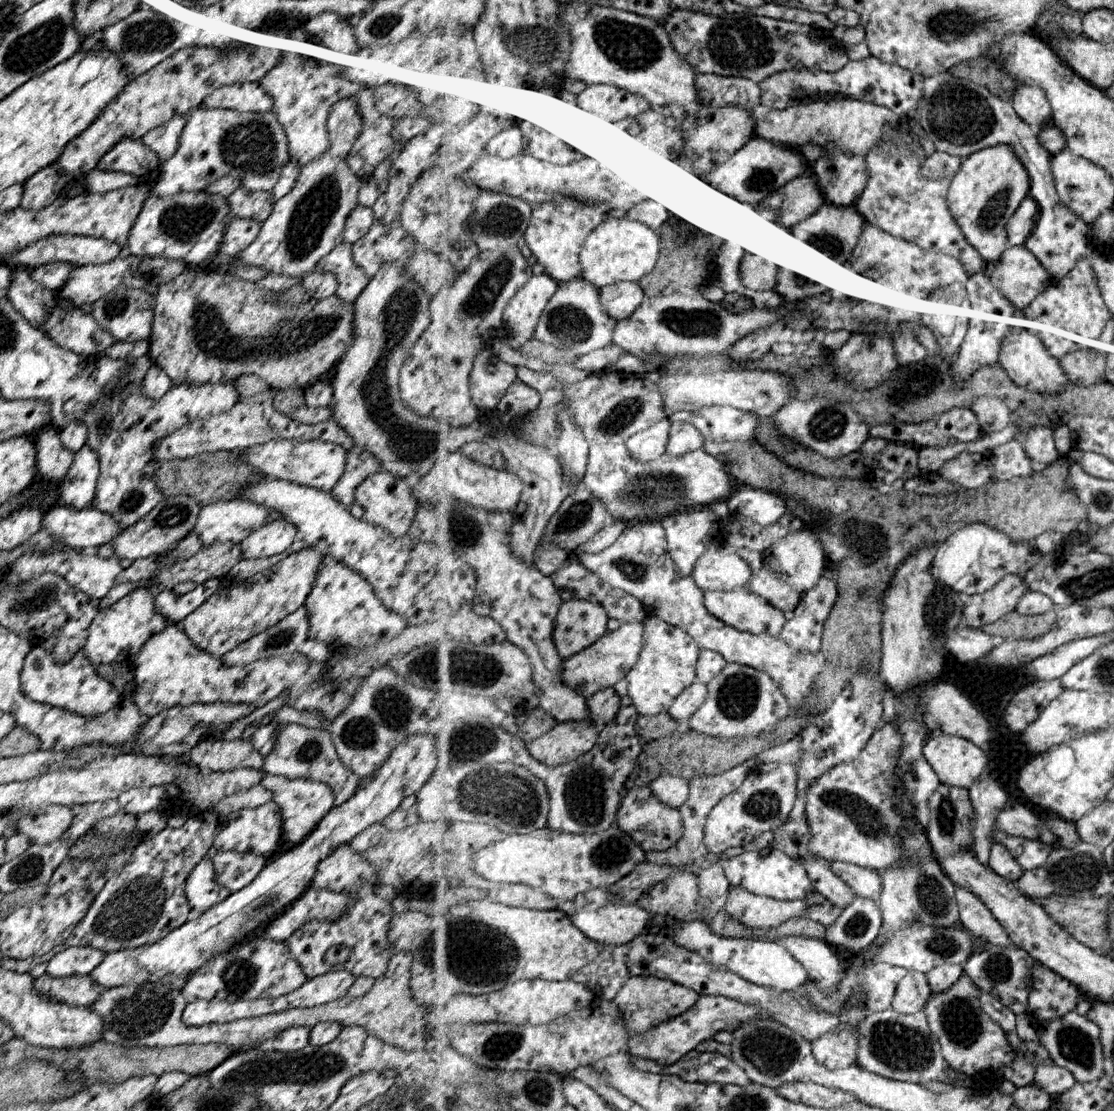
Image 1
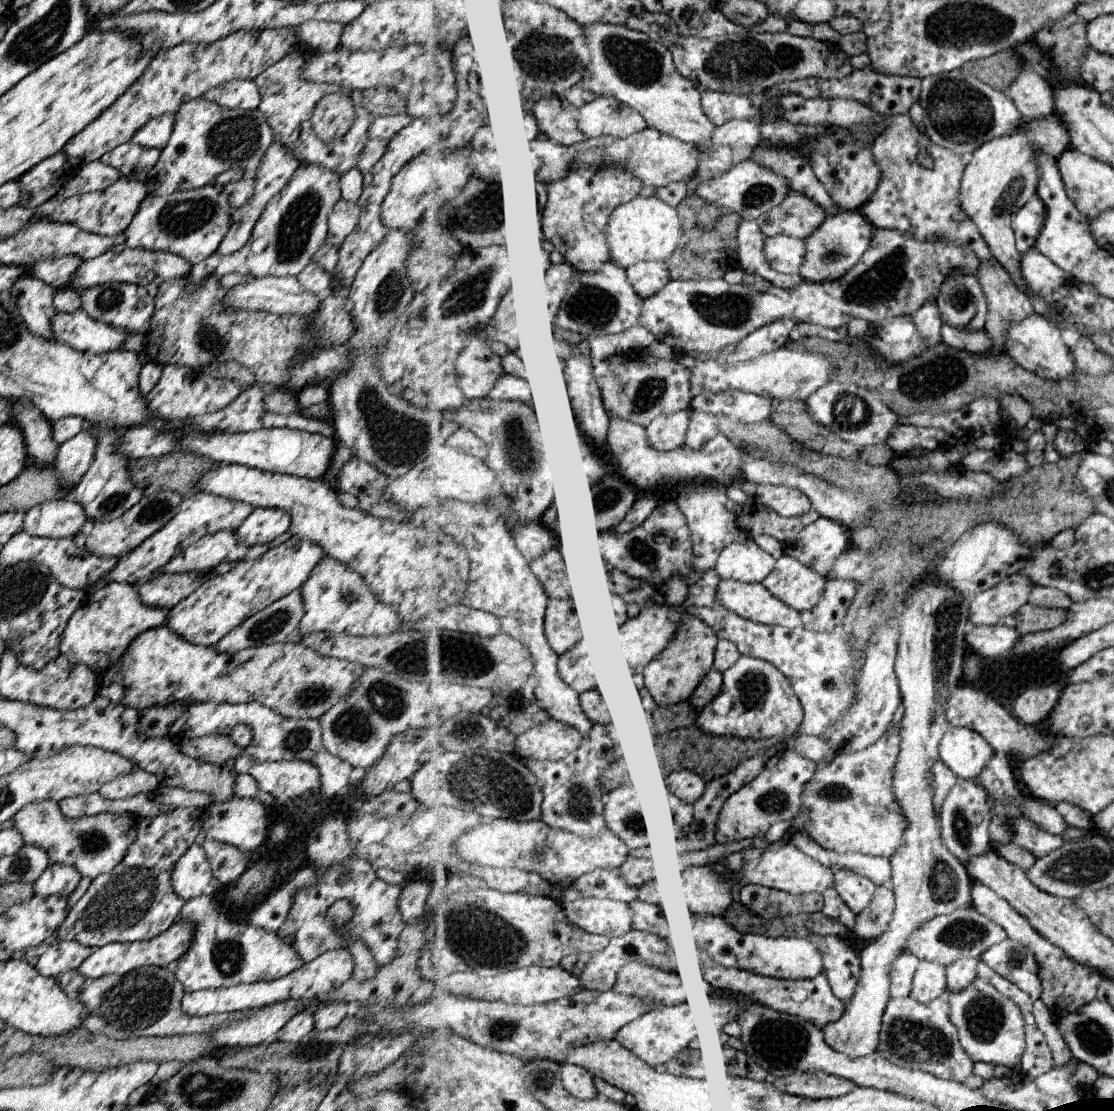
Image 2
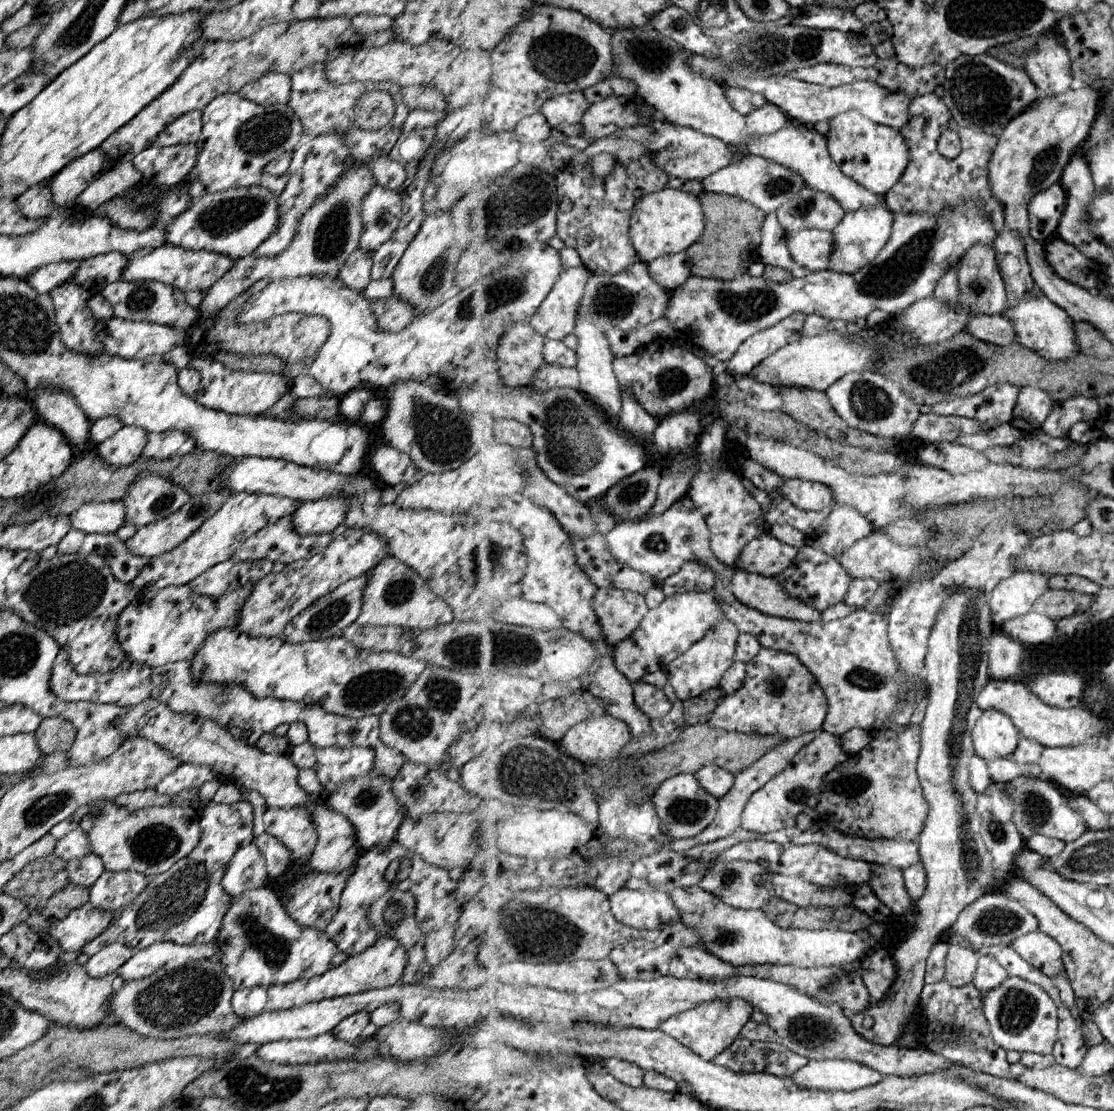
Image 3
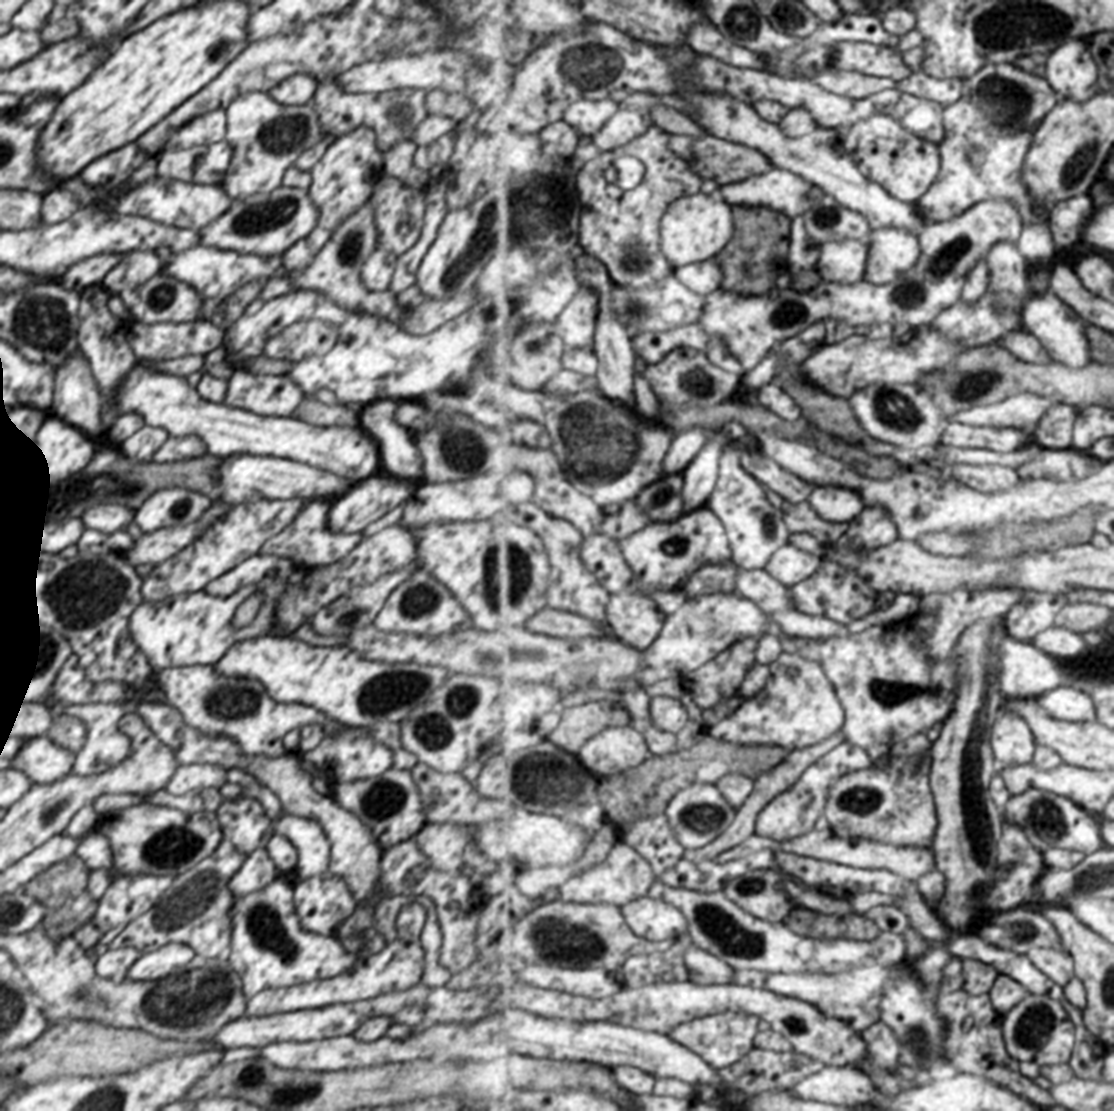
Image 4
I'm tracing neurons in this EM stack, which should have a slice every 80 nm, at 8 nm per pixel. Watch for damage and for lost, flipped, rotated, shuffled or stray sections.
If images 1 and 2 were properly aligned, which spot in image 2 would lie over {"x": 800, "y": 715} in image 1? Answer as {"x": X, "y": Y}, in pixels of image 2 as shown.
{"x": 813, "y": 709}

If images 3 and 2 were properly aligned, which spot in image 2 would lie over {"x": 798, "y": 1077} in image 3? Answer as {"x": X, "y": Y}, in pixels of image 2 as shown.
{"x": 763, "y": 1086}

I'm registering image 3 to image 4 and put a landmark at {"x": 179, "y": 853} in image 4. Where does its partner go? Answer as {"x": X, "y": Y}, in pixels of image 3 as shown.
{"x": 163, "y": 852}

